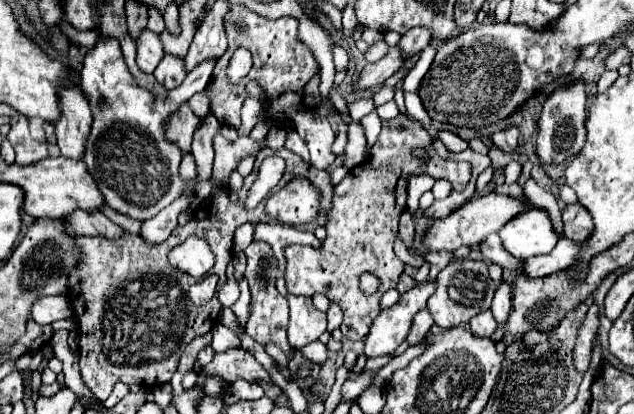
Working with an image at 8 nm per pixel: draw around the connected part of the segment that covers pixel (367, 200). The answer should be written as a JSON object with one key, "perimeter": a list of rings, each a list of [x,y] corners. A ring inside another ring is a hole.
{"perimeter":[[[397,115],[391,121],[383,121],[383,129],[379,133],[377,143],[373,145],[373,163],[365,161],[353,167],[345,179],[333,189],[333,207],[331,217],[325,221],[327,239],[321,251],[301,245],[285,247],[285,283],[287,291],[293,295],[315,295],[321,293],[329,301],[337,303],[343,311],[343,337],[357,341],[365,339],[373,319],[379,315],[379,299],[385,291],[397,285],[403,273],[403,261],[397,259],[393,251],[399,217],[407,209],[407,177],[427,173],[433,179],[447,179],[453,189],[465,187],[469,181],[469,165],[463,161],[449,161],[439,157],[433,151],[433,139],[421,123],[407,119],[405,115]],[[415,147],[425,147],[431,159],[421,165],[411,151]],[[363,273],[371,273],[379,279],[379,289],[373,295],[365,295],[359,287],[359,277]]]}

